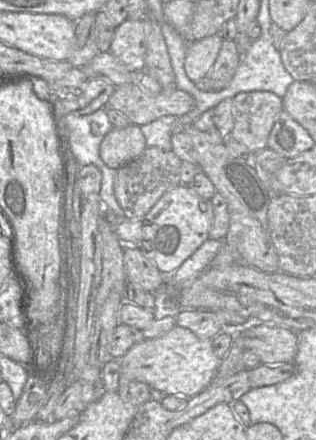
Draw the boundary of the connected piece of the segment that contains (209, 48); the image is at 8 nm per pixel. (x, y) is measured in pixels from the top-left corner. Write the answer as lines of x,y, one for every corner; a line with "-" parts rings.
219,34
187,43
184,69
187,77
195,82
205,77
211,70
223,39

